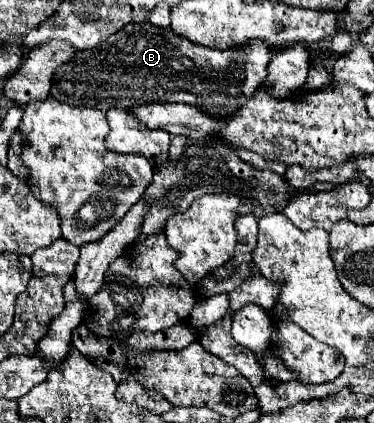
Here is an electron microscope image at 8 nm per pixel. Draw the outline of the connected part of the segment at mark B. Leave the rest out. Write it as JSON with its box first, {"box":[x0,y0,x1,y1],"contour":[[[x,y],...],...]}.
{"box":[51,23,271,115],"contour":[[[129,23],[117,33],[113,33],[107,41],[99,43],[95,49],[77,51],[75,57],[63,63],[51,85],[51,97],[77,107],[91,107],[107,113],[113,107],[133,109],[147,103],[193,103],[211,115],[235,113],[239,105],[245,105],[249,97],[259,89],[263,77],[267,75],[267,65],[271,59],[271,45],[265,39],[247,39],[243,45],[231,51],[205,49],[203,45],[195,45],[185,37],[179,37],[171,29],[155,27],[153,23]]]}

